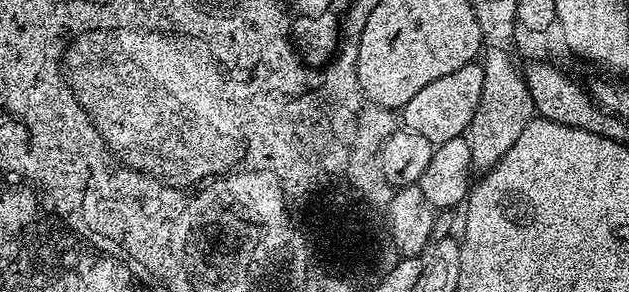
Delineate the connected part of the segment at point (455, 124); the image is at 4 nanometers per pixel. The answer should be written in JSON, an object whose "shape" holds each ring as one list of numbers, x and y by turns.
{"shape":[[474,61,463,65,463,69,455,69,447,77,439,77,439,81,431,81,411,101,407,101,403,108,403,123,406,128,419,137,427,137,434,145,440,145,460,139,466,134,475,115,476,106,479,105,480,94,483,92,484,69,480,62]]}

